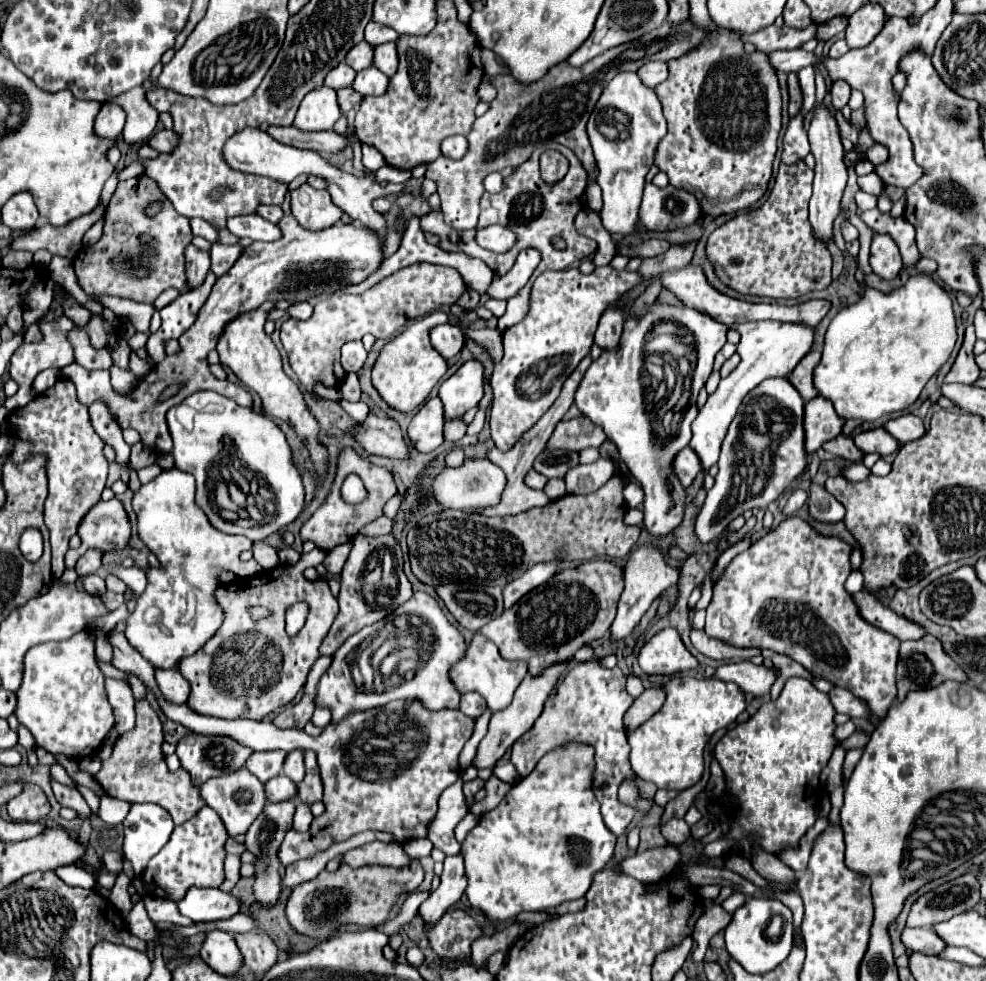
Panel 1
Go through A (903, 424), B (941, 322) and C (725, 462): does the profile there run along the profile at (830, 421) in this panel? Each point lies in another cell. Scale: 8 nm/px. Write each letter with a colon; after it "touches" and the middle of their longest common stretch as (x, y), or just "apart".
A: apart
B: touches (832, 405)
C: touches (803, 429)

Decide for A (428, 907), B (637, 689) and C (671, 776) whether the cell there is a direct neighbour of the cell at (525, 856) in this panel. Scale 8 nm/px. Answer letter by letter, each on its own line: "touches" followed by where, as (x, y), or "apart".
A: touches (464, 872)
B: apart
C: apart

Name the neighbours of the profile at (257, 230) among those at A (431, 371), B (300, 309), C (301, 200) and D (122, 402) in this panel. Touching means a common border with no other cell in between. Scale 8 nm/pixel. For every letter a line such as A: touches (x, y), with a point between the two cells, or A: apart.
A: apart
B: apart
C: apart
D: touches (272, 240)

